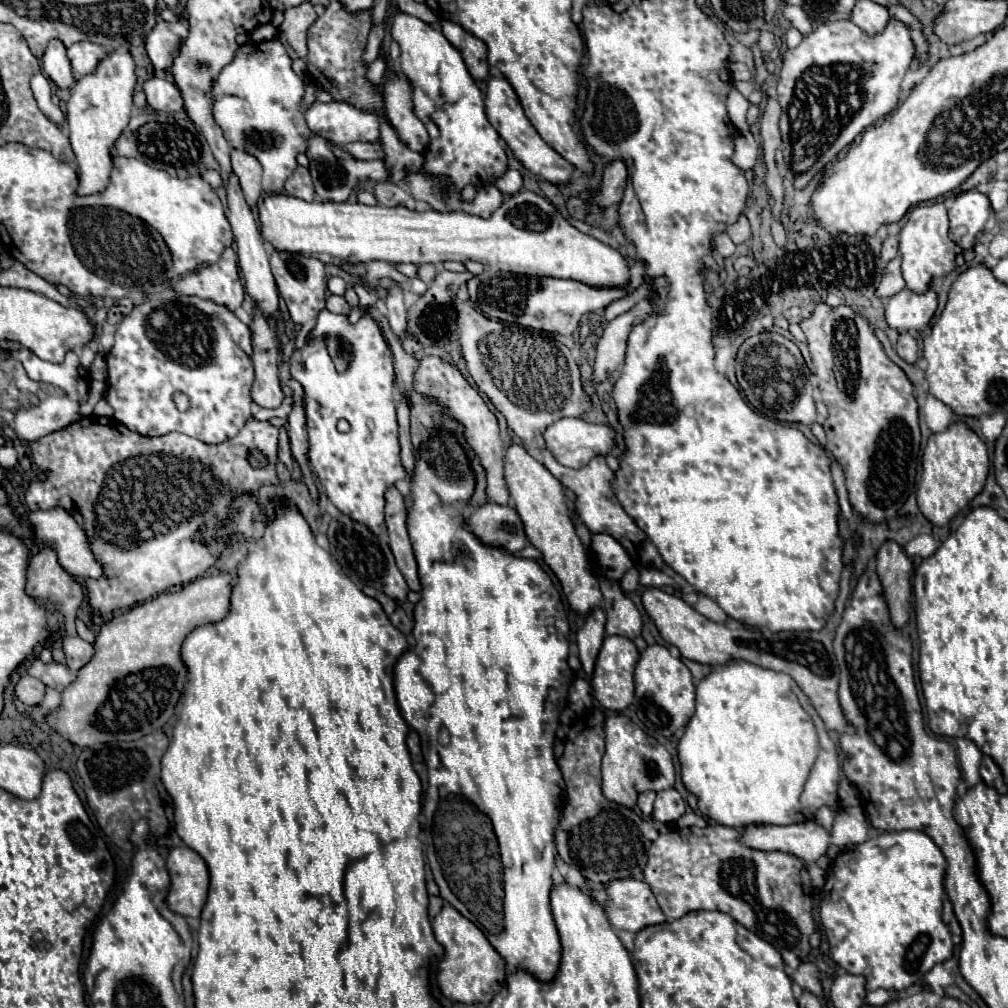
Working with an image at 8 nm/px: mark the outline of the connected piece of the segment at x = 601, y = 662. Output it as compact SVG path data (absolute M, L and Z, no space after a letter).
M606 636L604 644L600 648L594 676L592 676L592 688L596 700L612 712L622 712L632 700L634 700L634 666L638 660L638 648L630 638L624 636Z

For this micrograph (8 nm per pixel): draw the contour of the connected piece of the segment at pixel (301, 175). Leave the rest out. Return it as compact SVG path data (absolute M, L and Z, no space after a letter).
M298 166L292 176L286 180L284 184L284 190L290 194L290 196L298 196L302 200L308 200L312 202L314 198L314 184L312 184L312 176L308 172L306 166Z

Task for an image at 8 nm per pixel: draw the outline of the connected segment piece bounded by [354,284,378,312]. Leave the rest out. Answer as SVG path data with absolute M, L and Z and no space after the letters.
M356 284L354 286L354 290L356 290L356 294L358 294L358 298L360 298L360 308L366 312L370 306L374 306L376 302L378 302L378 296L374 294L374 292L370 292L368 288L364 288L362 284Z

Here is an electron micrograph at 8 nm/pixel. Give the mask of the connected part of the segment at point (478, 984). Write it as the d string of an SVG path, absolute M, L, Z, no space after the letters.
M444 904L440 914L434 918L434 934L436 940L446 950L446 956L442 958L440 972L438 972L438 984L442 994L456 1002L488 1004L494 998L494 994L498 994L500 988L504 986L506 972L504 972L504 960L486 940L482 930L470 920L466 920L456 908Z

